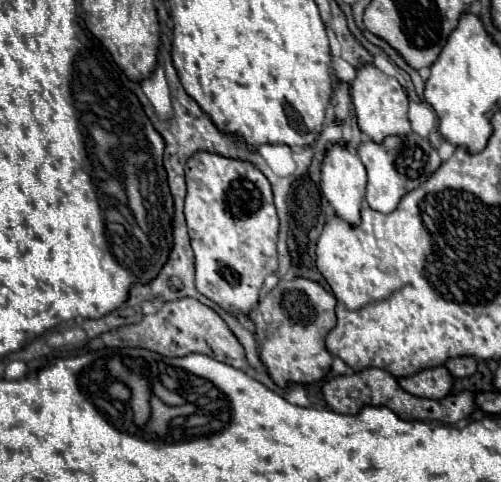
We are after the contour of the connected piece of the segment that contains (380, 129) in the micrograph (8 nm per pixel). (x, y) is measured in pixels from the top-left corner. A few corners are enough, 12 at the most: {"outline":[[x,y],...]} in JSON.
{"outline":[[366,64],[352,84],[360,130],[376,144],[410,136],[408,98]]}

